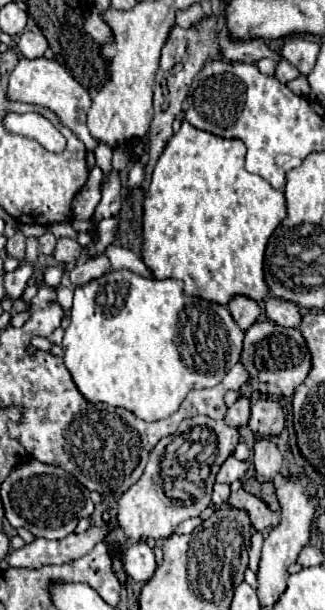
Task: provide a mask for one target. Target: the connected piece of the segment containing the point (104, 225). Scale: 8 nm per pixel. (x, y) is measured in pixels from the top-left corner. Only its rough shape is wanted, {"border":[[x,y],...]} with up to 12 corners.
{"border":[[117,218],[97,224],[99,242],[89,248],[91,256],[105,252],[117,236]]}

